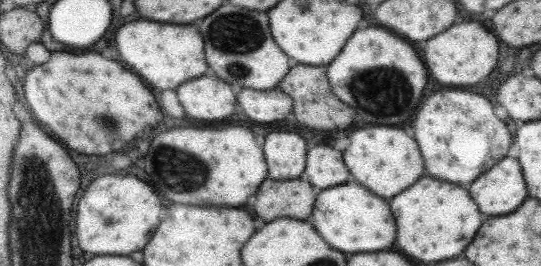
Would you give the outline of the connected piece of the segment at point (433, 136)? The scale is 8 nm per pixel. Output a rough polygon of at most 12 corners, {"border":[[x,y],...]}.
{"border":[[432,92],[412,128],[426,172],[470,184],[512,144],[480,94]]}

